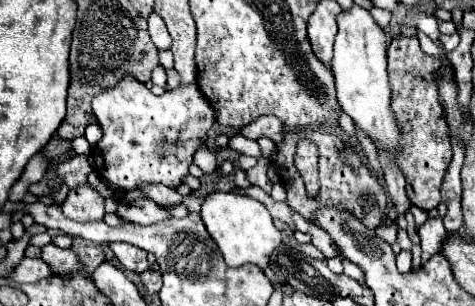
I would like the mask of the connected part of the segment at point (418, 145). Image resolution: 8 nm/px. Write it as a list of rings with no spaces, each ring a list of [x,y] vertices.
[[[397,36],[389,42],[389,84],[391,110],[403,128],[403,152],[399,152],[399,168],[407,180],[409,200],[421,210],[433,210],[441,202],[441,182],[451,162],[451,130],[443,120],[443,106],[439,104],[439,88],[435,88],[435,68],[439,60],[427,56],[415,36]]]

